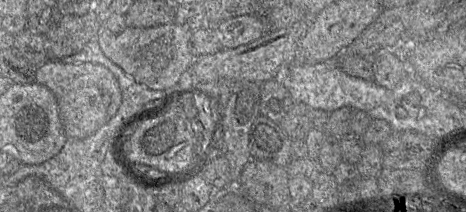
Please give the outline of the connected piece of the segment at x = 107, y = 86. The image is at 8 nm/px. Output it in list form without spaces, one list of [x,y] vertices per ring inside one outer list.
[[[47,60],[36,67],[35,82],[46,86],[56,97],[59,118],[67,138],[91,136],[116,114],[121,105],[119,83],[114,74],[101,64]]]

